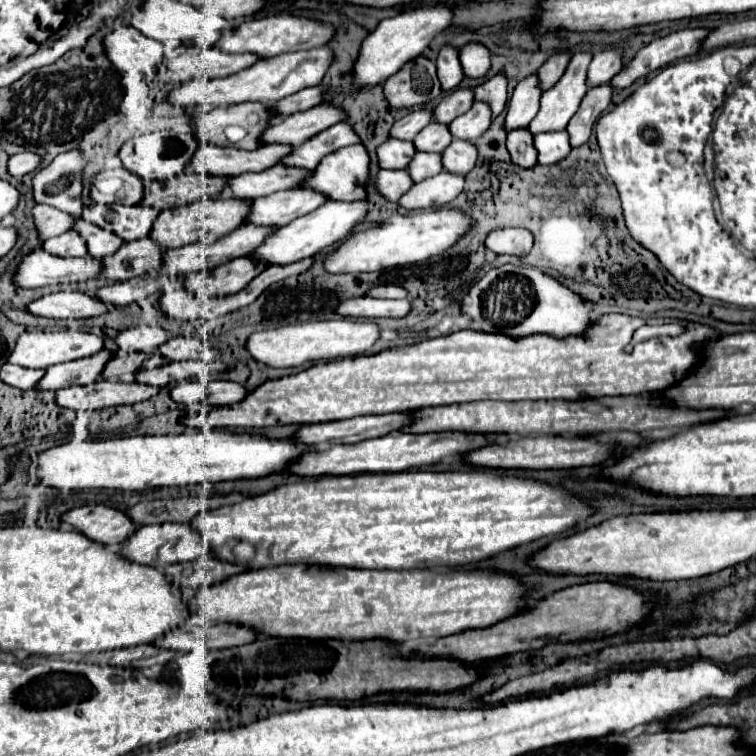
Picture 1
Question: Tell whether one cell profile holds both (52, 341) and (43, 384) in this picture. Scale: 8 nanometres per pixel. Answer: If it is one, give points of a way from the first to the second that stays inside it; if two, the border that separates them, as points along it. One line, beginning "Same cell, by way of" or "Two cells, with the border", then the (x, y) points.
Two cells, with the border (44, 371), (60, 363), (94, 356), (103, 349)

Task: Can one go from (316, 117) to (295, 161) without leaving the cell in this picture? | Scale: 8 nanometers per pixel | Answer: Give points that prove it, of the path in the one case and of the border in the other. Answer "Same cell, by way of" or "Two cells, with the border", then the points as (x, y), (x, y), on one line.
Two cells, with the border (293, 147), (302, 146), (303, 142), (307, 142), (309, 138), (318, 134), (321, 130), (326, 130), (343, 121)

